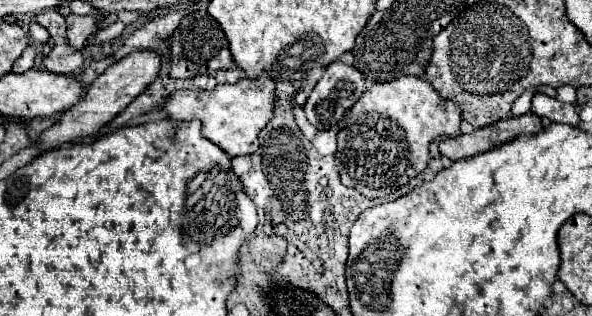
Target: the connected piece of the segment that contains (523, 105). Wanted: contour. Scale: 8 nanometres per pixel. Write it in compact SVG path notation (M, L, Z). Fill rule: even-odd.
M536 87L526 90L519 96L519 98L514 102L511 115L512 116L520 116L530 112L531 109L531 100L536 92Z

